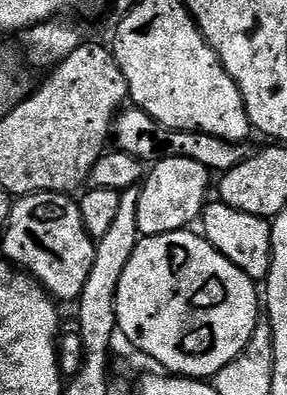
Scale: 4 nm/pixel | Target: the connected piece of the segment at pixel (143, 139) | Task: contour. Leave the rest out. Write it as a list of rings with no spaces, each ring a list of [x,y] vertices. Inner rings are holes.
[[[136,108],[122,109],[115,123],[115,142],[124,154],[135,156],[142,164],[152,164],[163,160],[195,160],[203,164],[214,175],[220,176],[235,168],[243,159],[248,158],[251,150],[248,145],[228,142],[219,136],[190,130],[172,130],[147,112]]]

